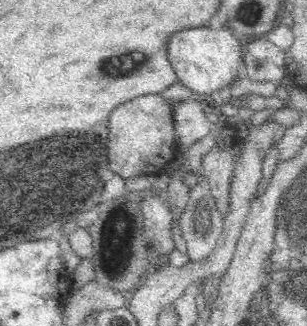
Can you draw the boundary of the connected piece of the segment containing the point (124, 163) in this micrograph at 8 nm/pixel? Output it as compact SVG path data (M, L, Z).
M166 94L141 95L118 105L109 117L108 168L124 179L161 173L176 155L172 100Z

